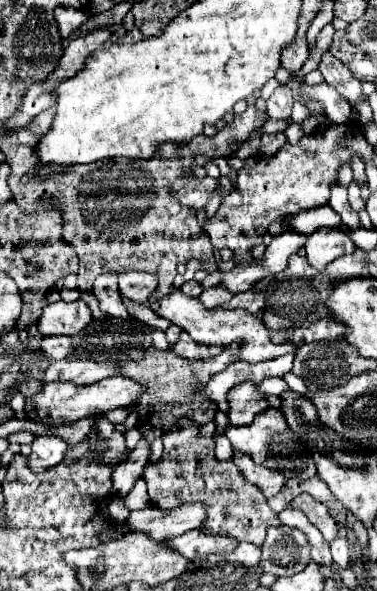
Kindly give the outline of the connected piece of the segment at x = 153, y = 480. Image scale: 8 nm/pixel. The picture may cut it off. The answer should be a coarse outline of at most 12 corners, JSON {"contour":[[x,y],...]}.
{"contour":[[182,417],[142,475],[152,505],[204,501],[202,529],[262,545],[282,521]]}

